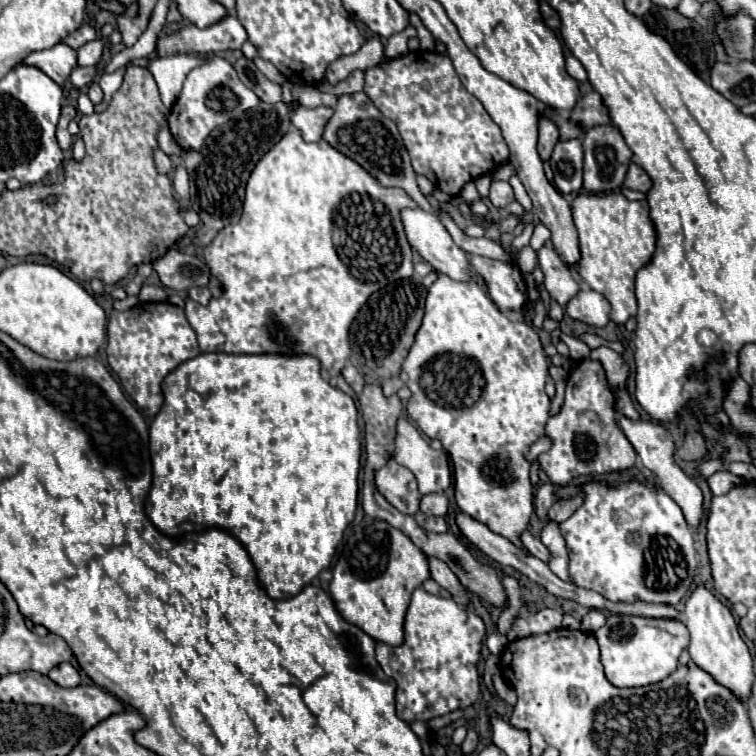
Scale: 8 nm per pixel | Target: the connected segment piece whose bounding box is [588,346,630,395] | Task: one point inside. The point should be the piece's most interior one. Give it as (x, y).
(617, 370)

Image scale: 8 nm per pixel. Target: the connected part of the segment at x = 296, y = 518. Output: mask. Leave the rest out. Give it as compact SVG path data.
M200 353L174 371L170 371L162 381L164 405L160 413L150 423L150 455L154 477L152 489L146 499L146 513L150 521L166 535L180 537L186 531L196 531L204 527L220 527L232 533L250 553L250 559L258 571L260 585L272 599L288 599L296 595L304 585L308 585L322 569L330 566L338 543L342 541L346 525L354 519L358 505L361 437L358 429L358 411L350 395L332 387L320 377L320 361L312 355L232 355L232 353Z

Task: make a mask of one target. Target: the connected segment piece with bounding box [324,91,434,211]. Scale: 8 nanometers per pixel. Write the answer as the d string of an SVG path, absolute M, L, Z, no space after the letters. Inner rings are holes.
M364 91L352 93L352 95L342 95L338 99L336 111L332 119L328 121L324 129L324 139L344 153L346 157L354 159L360 163L366 171L370 171L382 185L386 187L400 187L404 189L424 211L434 211L430 201L420 193L416 185L416 173L410 165L410 155L402 143L402 137L398 135L398 127L394 121L386 119L374 103L370 103L370 97Z

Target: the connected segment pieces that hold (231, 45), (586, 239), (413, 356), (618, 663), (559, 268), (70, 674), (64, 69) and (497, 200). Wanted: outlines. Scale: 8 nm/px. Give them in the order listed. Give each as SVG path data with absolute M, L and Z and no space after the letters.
M236 15L224 17L220 23L210 25L206 29L198 29L196 25L184 27L174 35L164 35L158 39L158 55L174 55L174 53L218 53L218 51L240 51L248 41L246 29L238 21Z
M580 193L572 203L572 217L580 239L580 259L574 265L582 281L602 293L610 305L610 319L624 325L632 315L636 315L636 295L634 295L634 275L644 267L654 253L656 233L648 217L646 201L630 201L622 193Z
M438 275L438 281L428 289L422 327L416 333L416 343L402 371L408 375L408 387L412 391L408 415L424 435L438 439L452 459L458 507L518 545L534 511L534 489L526 455L530 445L544 435L550 417L550 397L544 391L548 361L538 333L524 321L512 321L506 313L498 311L486 291L474 281L460 283Z
M612 613L606 625L594 631L594 637L598 639L598 645L600 645L600 657L602 657L606 679L616 687L644 687L644 685L666 679L678 667L680 653L688 647L688 631L680 619L646 619L642 615L614 615Z
M546 247L538 251L538 265L544 273L544 287L564 307L580 291L580 285L574 279L570 267L562 263L562 257L554 249Z
M60 663L58 667L54 667L48 677L58 683L60 687L76 687L80 685L80 673L70 665L70 663Z
M58 43L50 49L34 51L24 61L28 65L34 65L34 67L42 69L58 85L64 85L68 81L72 69L78 65L76 51L72 47L66 47L66 43Z
M492 181L490 185L490 201L494 207L504 209L506 205L510 205L514 201L514 191L510 187L508 181Z

